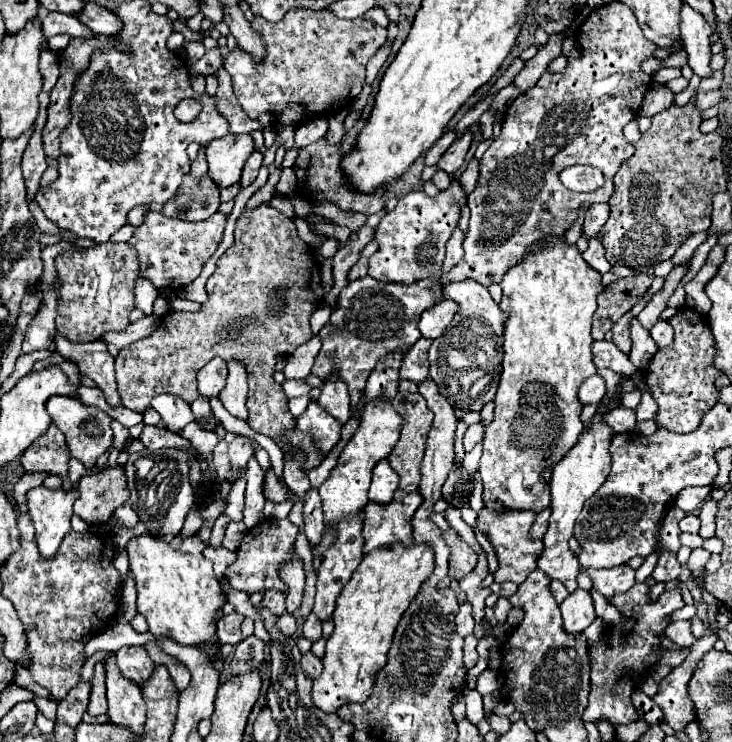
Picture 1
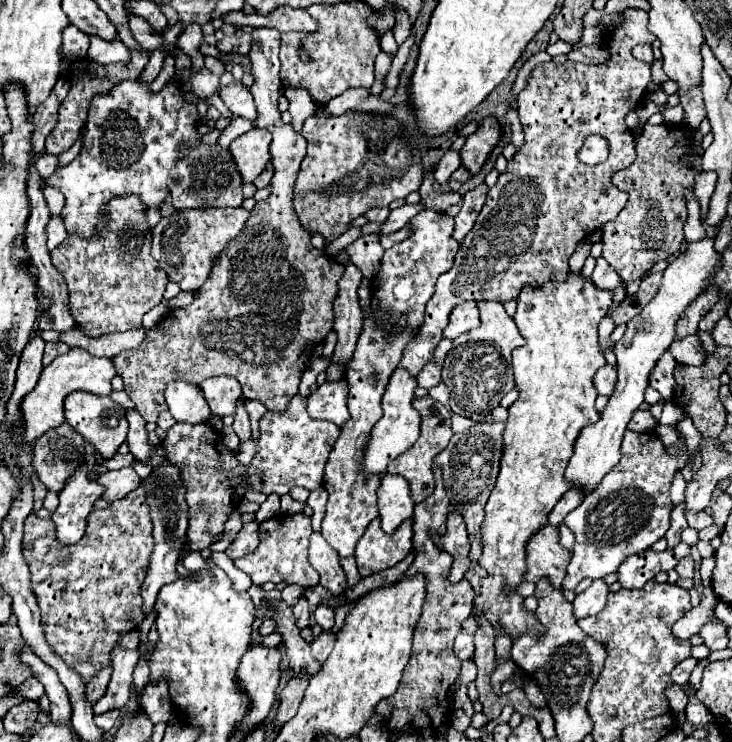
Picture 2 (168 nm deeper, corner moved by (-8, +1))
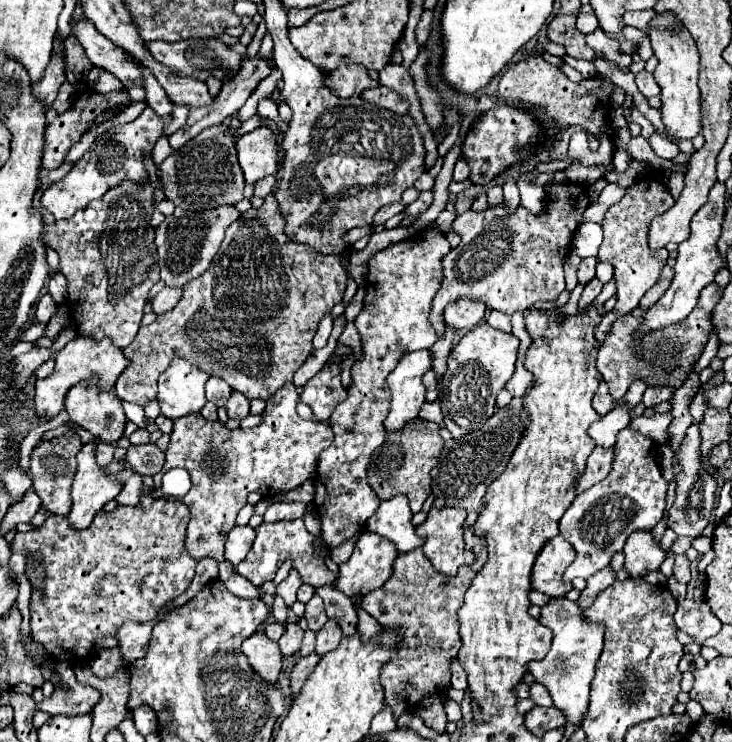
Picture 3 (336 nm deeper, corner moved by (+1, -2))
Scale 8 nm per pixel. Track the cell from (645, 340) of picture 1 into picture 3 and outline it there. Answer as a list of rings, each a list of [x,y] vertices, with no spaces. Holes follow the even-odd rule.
[[[649,386],[645,390],[645,394],[643,394],[643,404],[647,408],[651,408],[651,406],[655,406],[659,402],[667,402],[667,400],[671,400],[673,392],[675,390],[671,390],[669,386]]]

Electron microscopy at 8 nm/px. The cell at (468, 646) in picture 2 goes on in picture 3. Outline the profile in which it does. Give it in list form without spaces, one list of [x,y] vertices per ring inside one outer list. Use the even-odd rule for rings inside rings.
[[[453,658],[451,664],[449,664],[449,668],[451,668],[451,686],[457,688],[457,690],[465,690],[465,688],[467,688],[467,674],[465,674],[465,670],[461,668],[459,660]]]

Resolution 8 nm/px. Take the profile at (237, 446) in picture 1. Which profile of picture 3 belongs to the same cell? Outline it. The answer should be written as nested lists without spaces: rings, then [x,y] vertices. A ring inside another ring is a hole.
[[[233,392],[227,402],[227,414],[233,420],[243,420],[249,414],[249,400],[241,392]]]

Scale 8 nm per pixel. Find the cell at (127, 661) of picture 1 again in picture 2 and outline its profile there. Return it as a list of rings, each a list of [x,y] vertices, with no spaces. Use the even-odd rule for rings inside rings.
[[[150,683],[142,691],[142,709],[148,713],[148,719],[152,723],[168,723],[174,717],[174,707],[170,703],[168,695],[168,685],[166,683]]]

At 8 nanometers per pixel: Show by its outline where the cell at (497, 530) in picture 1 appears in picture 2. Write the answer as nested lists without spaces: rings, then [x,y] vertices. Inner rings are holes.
[[[546,525],[528,541],[526,581],[538,583],[540,579],[548,579],[550,585],[562,589],[562,579],[570,559],[572,551],[560,545],[560,529],[556,525]]]

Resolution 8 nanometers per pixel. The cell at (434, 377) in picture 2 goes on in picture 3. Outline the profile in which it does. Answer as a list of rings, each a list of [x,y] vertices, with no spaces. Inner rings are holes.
[[[433,370],[425,372],[423,384],[425,384],[425,388],[427,388],[427,402],[437,400],[437,378],[435,378],[435,372],[433,372]]]

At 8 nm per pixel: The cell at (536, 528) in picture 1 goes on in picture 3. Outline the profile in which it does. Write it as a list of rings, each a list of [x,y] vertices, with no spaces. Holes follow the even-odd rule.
[[[595,448],[591,452],[591,456],[587,458],[587,466],[585,466],[585,472],[579,476],[577,484],[575,484],[575,492],[581,494],[585,492],[587,488],[591,488],[593,484],[597,484],[599,480],[603,480],[609,470],[611,470],[611,448]]]

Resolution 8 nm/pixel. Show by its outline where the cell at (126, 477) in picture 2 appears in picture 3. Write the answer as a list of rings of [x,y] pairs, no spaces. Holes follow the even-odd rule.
[[[123,470],[119,474],[113,474],[111,480],[121,484],[121,492],[117,494],[117,504],[139,504],[139,496],[141,496],[141,488],[143,488],[143,480],[139,474],[131,472],[131,470]]]

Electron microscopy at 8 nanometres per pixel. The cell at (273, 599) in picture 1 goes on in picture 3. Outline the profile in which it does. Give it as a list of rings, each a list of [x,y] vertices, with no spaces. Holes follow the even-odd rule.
[[[291,570],[291,574],[277,586],[277,596],[281,596],[285,600],[285,604],[291,606],[297,600],[295,596],[297,596],[299,586],[301,586],[301,578],[299,578],[299,574],[295,570]]]

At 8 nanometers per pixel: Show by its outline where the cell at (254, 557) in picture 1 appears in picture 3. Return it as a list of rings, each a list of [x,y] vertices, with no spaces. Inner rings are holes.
[[[297,518],[297,520],[281,520],[281,522],[273,522],[273,524],[263,522],[259,528],[255,528],[255,532],[257,532],[257,538],[253,542],[251,552],[247,554],[245,560],[241,560],[235,566],[235,572],[245,576],[253,586],[261,586],[263,582],[273,580],[277,570],[279,570],[279,566],[285,560],[291,560],[291,564],[299,572],[301,580],[305,584],[311,584],[313,588],[319,588],[319,586],[329,584],[331,580],[335,580],[335,574],[327,570],[327,566],[323,564],[323,560],[319,556],[313,554],[311,542],[315,540],[315,536],[311,532],[307,532],[307,528],[305,528],[301,518]]]

